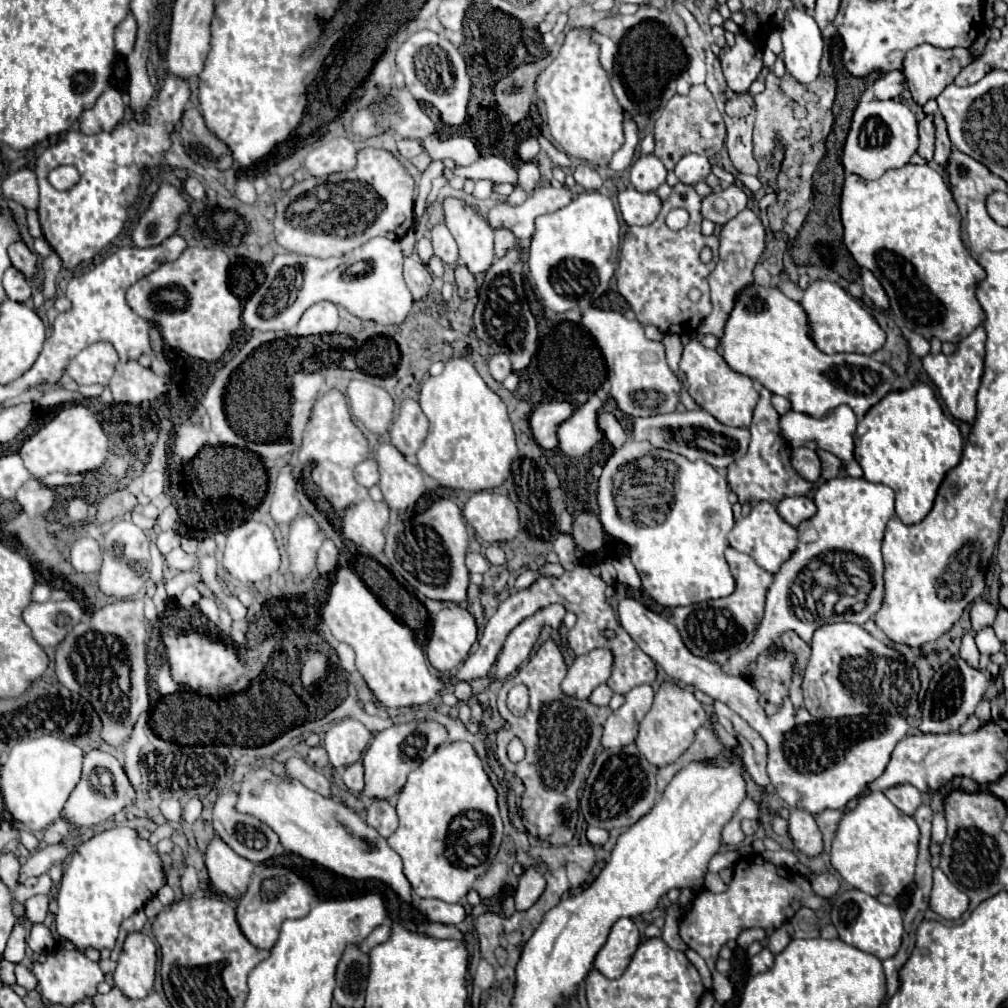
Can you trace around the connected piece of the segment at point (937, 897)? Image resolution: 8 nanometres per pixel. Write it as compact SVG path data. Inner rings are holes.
M935 868L933 870L933 892L931 892L931 910L941 914L947 920L957 920L969 906L969 898L957 890L949 878Z

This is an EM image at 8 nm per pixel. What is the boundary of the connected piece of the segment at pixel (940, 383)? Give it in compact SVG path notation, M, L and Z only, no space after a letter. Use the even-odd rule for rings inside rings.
M979 326L977 330L973 330L967 338L963 338L957 344L957 350L949 356L945 354L927 354L923 358L923 368L929 374L929 378L933 380L933 384L937 386L941 398L945 400L949 412L957 418L963 420L967 424L971 424L975 420L975 396L981 384L981 376L983 376L983 366L985 366L985 328Z

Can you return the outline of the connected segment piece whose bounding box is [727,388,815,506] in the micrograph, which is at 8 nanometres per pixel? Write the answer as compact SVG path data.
M759 388L759 402L753 412L753 422L749 426L749 432L751 432L751 444L747 454L727 468L727 482L731 490L737 494L741 504L751 502L751 506L755 506L757 502L767 500L775 506L777 502L781 502L781 498L805 496L815 488L813 482L801 478L791 466L791 448L781 436L779 414L771 406L771 392L767 388Z

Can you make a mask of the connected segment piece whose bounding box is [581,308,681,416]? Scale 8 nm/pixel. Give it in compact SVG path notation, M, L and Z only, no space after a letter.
M587 308L583 314L583 326L595 336L609 370L611 396L617 406L629 416L653 416L675 412L679 404L681 382L665 362L665 348L661 342L647 340L643 326L637 320L627 320L613 310Z

